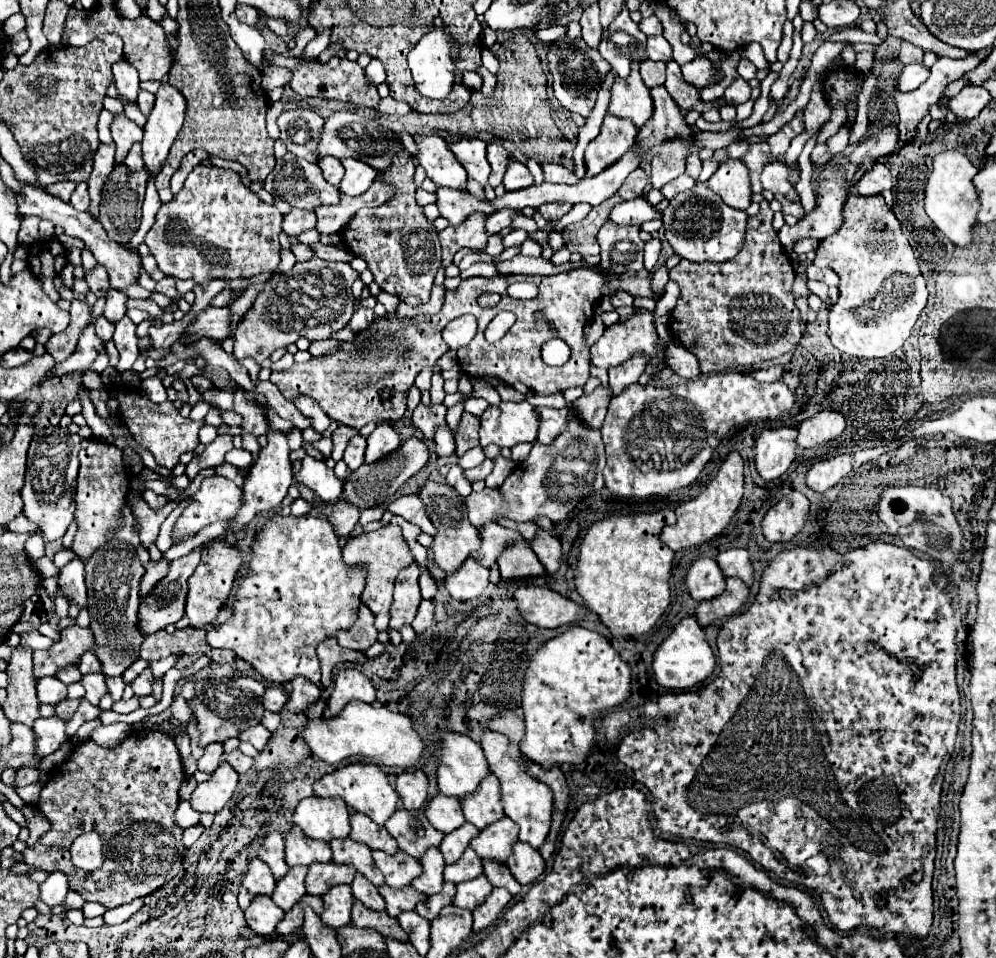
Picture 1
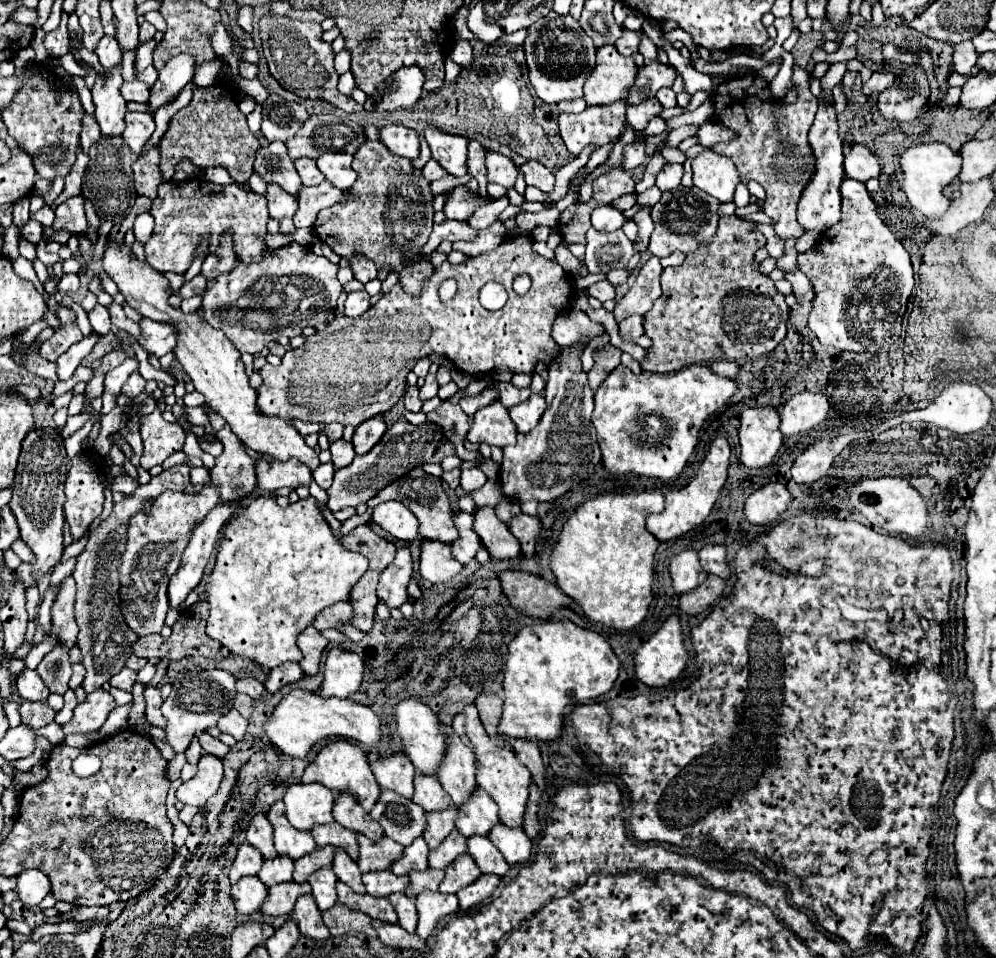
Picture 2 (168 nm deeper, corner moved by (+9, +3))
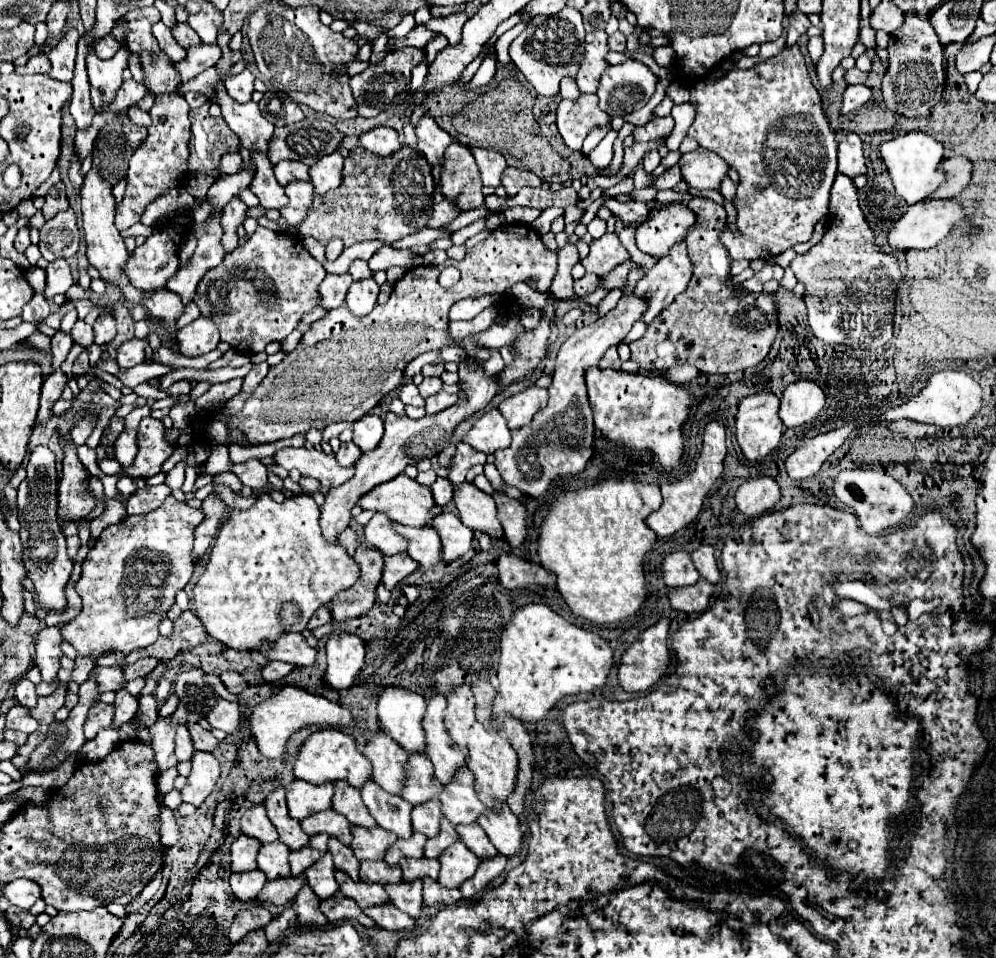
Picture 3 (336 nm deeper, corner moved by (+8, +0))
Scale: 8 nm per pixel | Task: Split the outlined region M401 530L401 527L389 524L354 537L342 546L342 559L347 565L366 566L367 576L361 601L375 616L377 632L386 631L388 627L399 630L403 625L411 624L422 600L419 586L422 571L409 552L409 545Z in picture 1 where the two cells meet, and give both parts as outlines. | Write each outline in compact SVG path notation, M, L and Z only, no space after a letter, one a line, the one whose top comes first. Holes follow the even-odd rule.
M389 524L376 531L369 531L354 537L347 545L342 546L342 559L347 565L364 564L366 566L367 576L361 601L375 616L374 624L377 632L386 631L389 626L392 588L394 588L397 575L403 568L415 562L401 530L401 527Z
M414 562L397 575L392 588L388 627L399 630L403 625L412 623L422 600L419 586L421 572L419 564Z

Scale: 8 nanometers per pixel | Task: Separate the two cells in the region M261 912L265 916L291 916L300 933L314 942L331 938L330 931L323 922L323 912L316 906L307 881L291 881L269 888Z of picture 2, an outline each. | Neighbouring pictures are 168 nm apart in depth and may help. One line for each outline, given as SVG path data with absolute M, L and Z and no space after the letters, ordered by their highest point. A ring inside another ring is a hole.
M286 882L268 889L261 912L265 916L292 916L297 898L311 894L308 882Z
M311 894L297 898L291 918L299 931L314 942L331 938L330 931L323 922L322 913Z

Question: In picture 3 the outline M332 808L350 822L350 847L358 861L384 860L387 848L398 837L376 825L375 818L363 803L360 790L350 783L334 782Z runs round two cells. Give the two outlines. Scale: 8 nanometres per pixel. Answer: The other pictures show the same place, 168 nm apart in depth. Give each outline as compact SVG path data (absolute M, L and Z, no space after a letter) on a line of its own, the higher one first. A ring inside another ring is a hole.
M334 782L332 808L354 826L371 828L376 825L375 818L372 818L363 803L360 790L350 783Z
M350 824L350 831L352 836L350 847L359 862L384 860L387 848L398 838L379 825L367 828Z

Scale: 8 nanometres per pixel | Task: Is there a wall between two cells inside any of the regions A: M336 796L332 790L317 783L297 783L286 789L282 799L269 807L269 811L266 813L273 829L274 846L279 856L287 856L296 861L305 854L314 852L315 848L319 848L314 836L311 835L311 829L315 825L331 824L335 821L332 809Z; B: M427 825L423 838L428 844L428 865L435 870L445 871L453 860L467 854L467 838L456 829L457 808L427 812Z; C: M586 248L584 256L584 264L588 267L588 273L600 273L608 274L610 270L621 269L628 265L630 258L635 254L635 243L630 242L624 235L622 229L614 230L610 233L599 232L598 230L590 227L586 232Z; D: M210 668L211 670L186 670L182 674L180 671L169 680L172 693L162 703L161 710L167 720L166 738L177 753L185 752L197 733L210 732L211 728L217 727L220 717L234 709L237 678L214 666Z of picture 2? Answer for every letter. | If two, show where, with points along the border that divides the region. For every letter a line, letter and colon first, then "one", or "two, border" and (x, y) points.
A: two, border (282, 798), (285, 817), (298, 829), (310, 831)
B: two, border (455, 829), (436, 847), (429, 849)
C: one
D: one

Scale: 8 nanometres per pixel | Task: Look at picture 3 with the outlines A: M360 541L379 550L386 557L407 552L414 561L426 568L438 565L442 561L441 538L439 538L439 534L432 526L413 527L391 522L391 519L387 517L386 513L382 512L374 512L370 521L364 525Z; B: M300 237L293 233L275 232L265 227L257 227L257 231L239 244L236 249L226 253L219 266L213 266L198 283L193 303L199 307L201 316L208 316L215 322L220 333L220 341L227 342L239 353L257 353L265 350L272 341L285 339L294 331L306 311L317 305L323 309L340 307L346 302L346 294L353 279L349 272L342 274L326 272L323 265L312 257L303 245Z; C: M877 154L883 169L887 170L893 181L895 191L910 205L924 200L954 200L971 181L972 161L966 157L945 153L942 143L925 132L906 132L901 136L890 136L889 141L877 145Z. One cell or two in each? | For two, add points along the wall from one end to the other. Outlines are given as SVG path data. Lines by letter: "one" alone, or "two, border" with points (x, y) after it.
A: two, border (392, 522), (391, 527), (407, 540), (406, 551)
B: two, border (326, 272), (317, 286), (318, 304)
C: two, border (945, 154), (937, 166), (945, 177), (927, 199)

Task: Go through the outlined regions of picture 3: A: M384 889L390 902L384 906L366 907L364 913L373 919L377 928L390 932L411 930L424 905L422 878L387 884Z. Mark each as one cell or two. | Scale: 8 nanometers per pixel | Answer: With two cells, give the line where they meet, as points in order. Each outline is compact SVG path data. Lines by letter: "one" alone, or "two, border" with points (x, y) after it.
A: two, border (390, 902), (399, 909), (404, 910), (414, 920)

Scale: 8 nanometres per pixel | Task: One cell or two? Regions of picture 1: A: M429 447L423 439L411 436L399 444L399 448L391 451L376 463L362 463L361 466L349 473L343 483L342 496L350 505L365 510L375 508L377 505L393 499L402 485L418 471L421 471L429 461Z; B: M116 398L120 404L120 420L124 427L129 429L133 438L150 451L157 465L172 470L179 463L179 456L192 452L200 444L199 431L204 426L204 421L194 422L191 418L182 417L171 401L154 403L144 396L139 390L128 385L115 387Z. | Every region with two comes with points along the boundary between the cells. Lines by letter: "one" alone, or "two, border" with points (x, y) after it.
A: one
B: one

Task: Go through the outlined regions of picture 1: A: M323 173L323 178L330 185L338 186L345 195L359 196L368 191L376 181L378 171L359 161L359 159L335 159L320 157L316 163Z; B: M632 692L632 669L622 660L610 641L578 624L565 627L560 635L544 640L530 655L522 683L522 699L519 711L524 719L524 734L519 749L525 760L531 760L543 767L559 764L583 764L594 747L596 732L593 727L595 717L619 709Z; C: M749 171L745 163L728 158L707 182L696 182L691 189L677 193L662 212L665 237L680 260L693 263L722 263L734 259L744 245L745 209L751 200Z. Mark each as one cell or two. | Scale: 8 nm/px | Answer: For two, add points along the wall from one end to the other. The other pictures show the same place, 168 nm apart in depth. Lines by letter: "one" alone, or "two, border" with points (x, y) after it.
A: two, border (341, 160), (340, 164), (343, 167), (343, 173), (338, 186)
B: one
C: two, border (707, 182), (706, 184), (725, 203), (743, 212)

